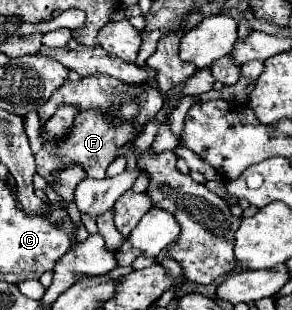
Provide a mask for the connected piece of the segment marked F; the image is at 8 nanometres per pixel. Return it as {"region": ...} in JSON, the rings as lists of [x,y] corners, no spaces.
{"region":[[[130,92],[122,94],[122,104],[118,106],[112,106],[106,110],[80,112],[76,118],[76,126],[72,126],[72,138],[64,142],[64,150],[56,150],[56,146],[42,146],[42,150],[36,154],[38,174],[48,180],[48,174],[52,174],[56,166],[60,166],[58,162],[80,162],[88,170],[90,178],[104,178],[108,164],[116,158],[116,148],[124,146],[124,142],[130,142],[130,138],[134,138],[132,124],[138,112],[140,112],[140,106]]]}

